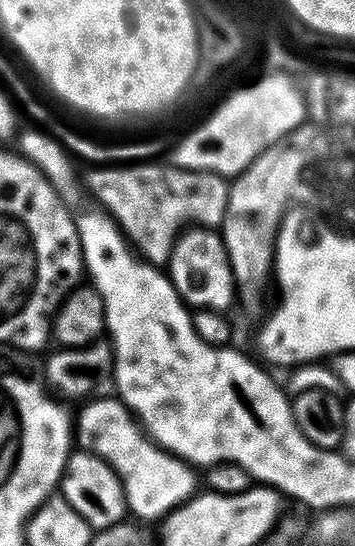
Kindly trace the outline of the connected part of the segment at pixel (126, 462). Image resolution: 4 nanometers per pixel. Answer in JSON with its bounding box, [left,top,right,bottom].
[74,396,197,520]

